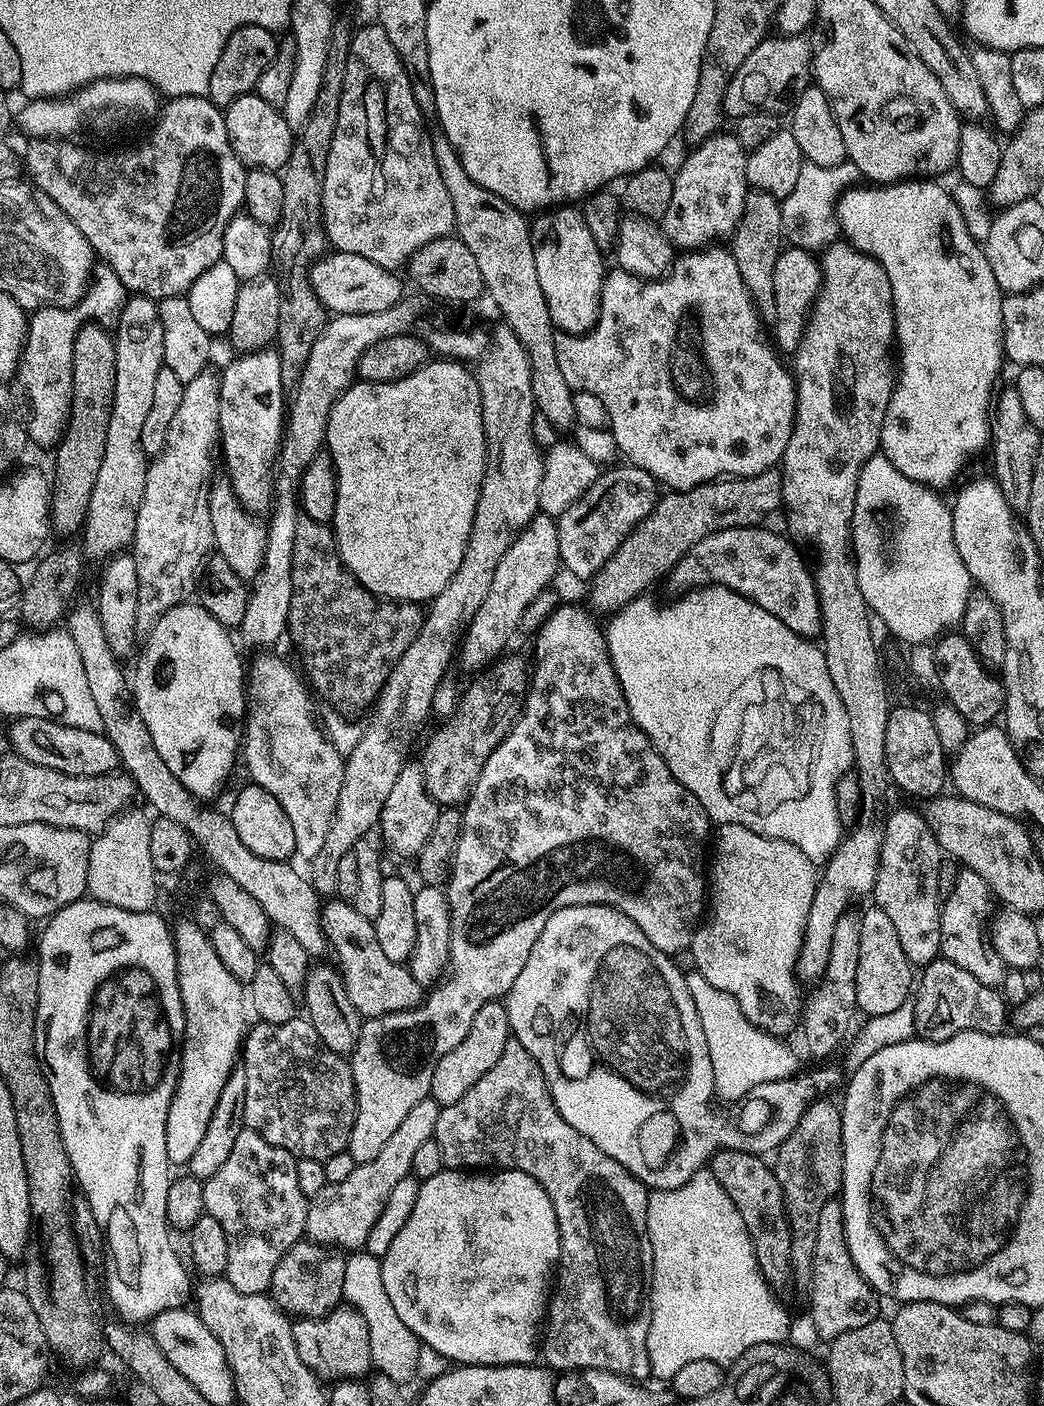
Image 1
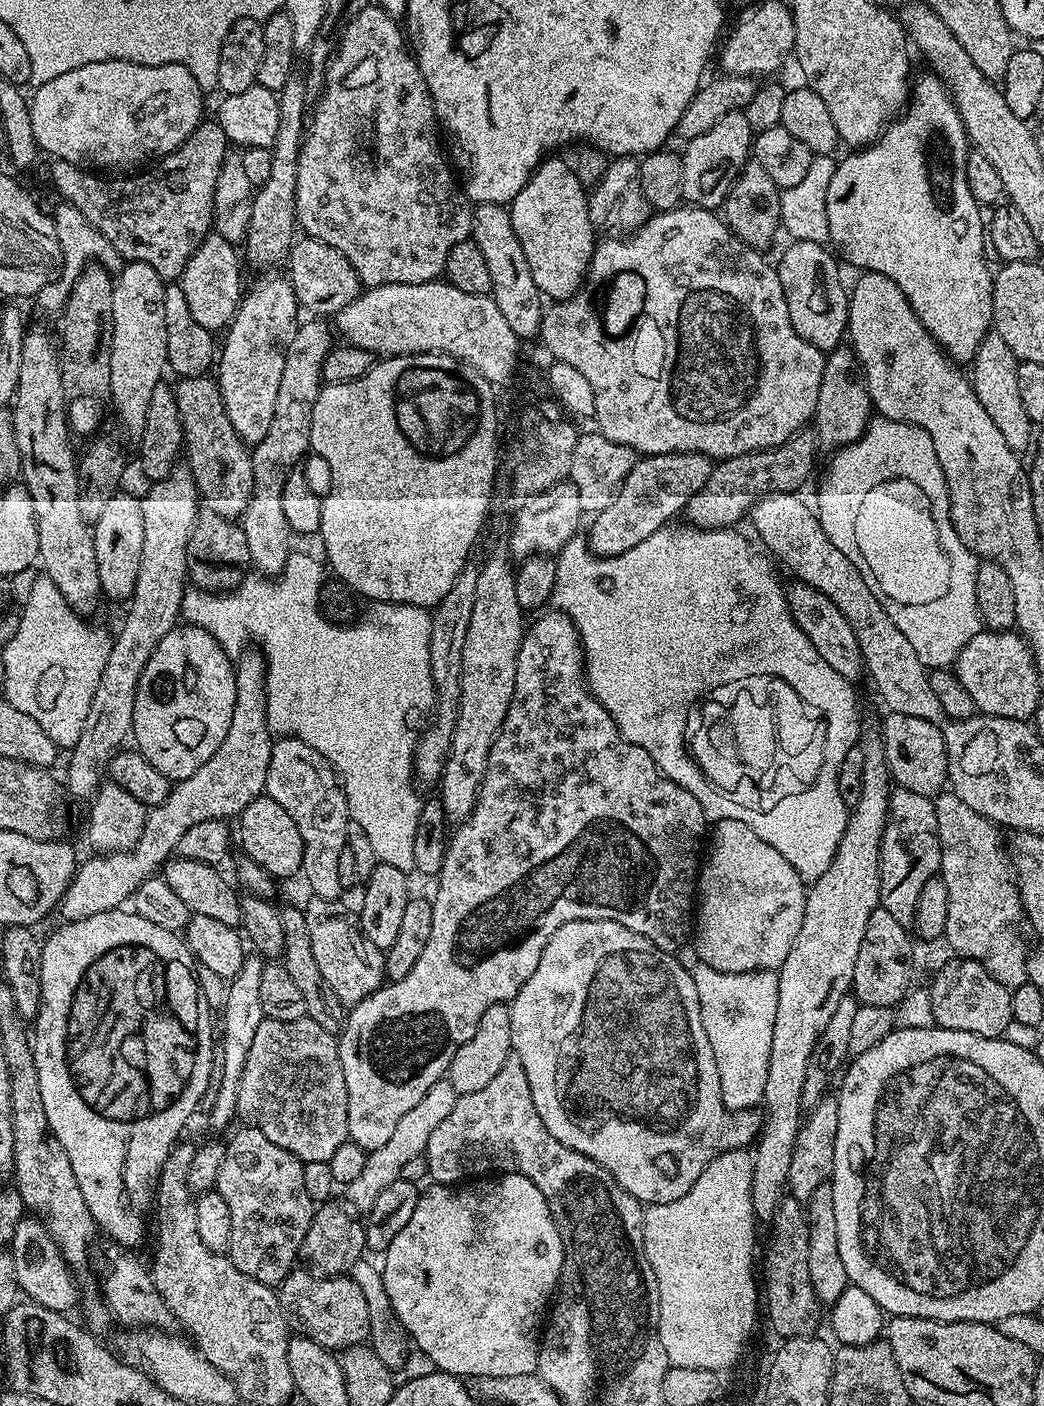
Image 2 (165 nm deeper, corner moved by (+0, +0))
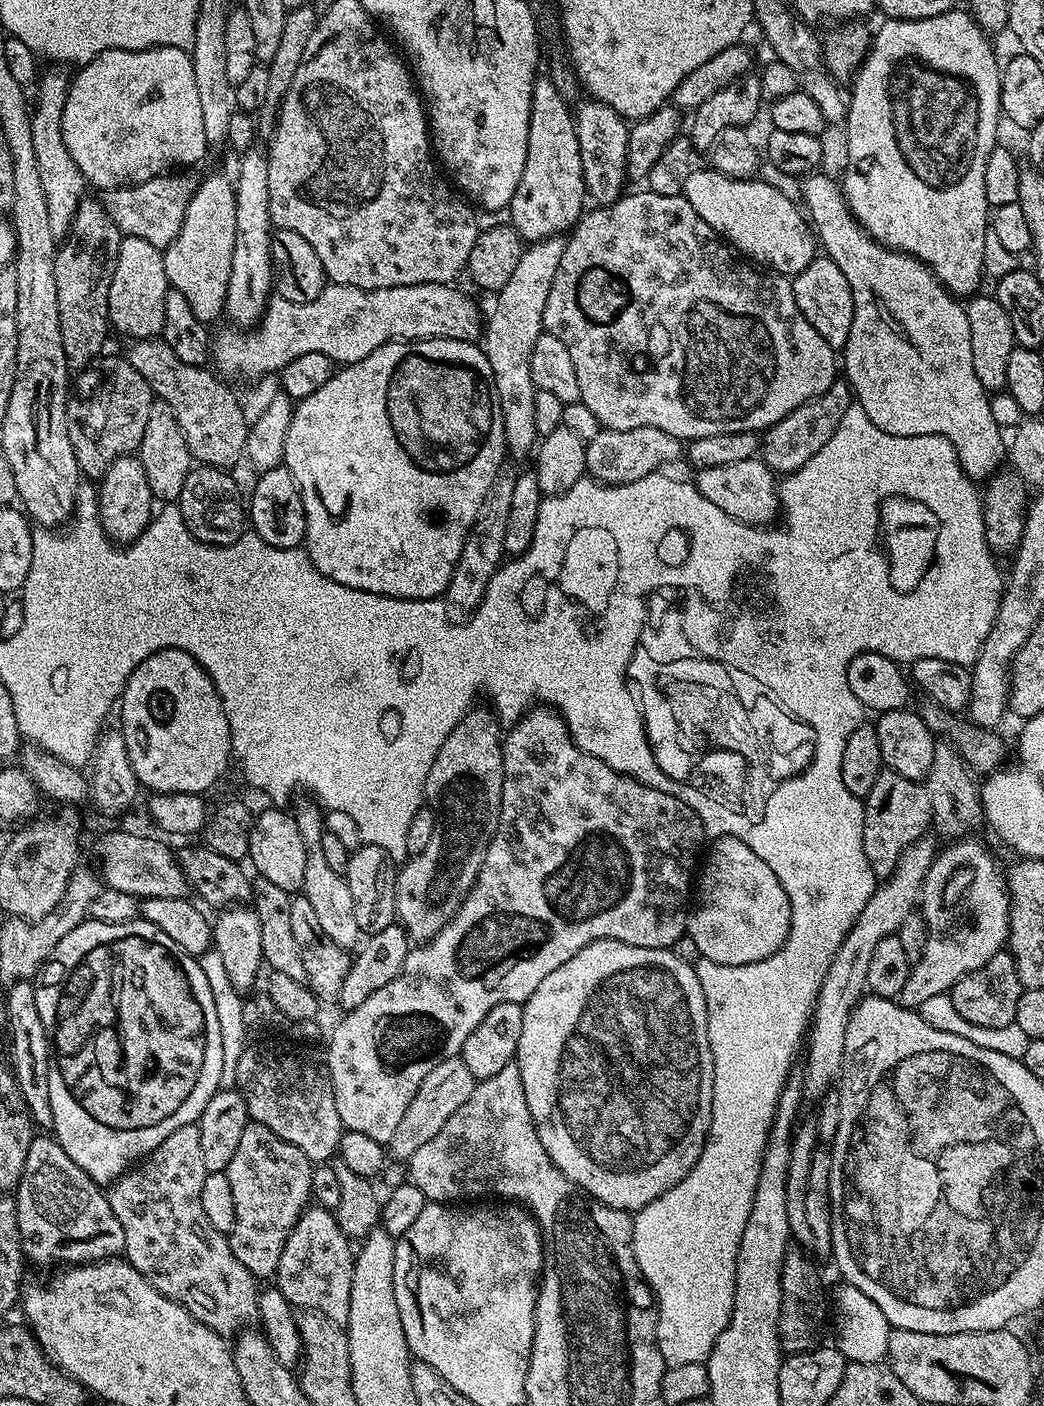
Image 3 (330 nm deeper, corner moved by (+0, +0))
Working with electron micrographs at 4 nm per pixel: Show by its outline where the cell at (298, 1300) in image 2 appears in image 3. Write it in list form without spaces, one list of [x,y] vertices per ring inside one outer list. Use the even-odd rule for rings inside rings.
[[[319,1206],[305,1208],[290,1238],[286,1238],[286,1246],[282,1246],[274,1287],[292,1303],[293,1309],[317,1312],[330,1322],[347,1325],[350,1278],[354,1278],[354,1248],[348,1244],[351,1244],[349,1237],[345,1236],[329,1209]]]

